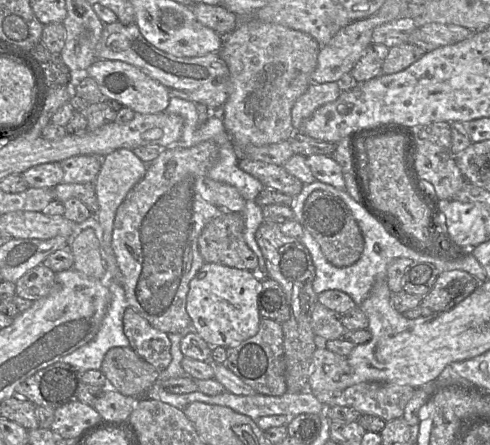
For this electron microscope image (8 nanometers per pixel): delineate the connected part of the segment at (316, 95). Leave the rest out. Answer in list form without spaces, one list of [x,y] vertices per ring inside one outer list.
[[[338,82],[311,84],[292,107],[294,133],[301,131],[302,124],[321,106],[335,101],[341,90]]]

